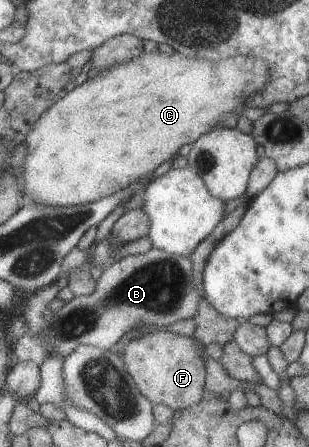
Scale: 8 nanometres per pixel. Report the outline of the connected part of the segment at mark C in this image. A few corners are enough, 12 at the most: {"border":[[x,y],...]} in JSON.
{"border":[[143,52],[24,138],[25,203],[76,206],[240,114],[260,58]]}

